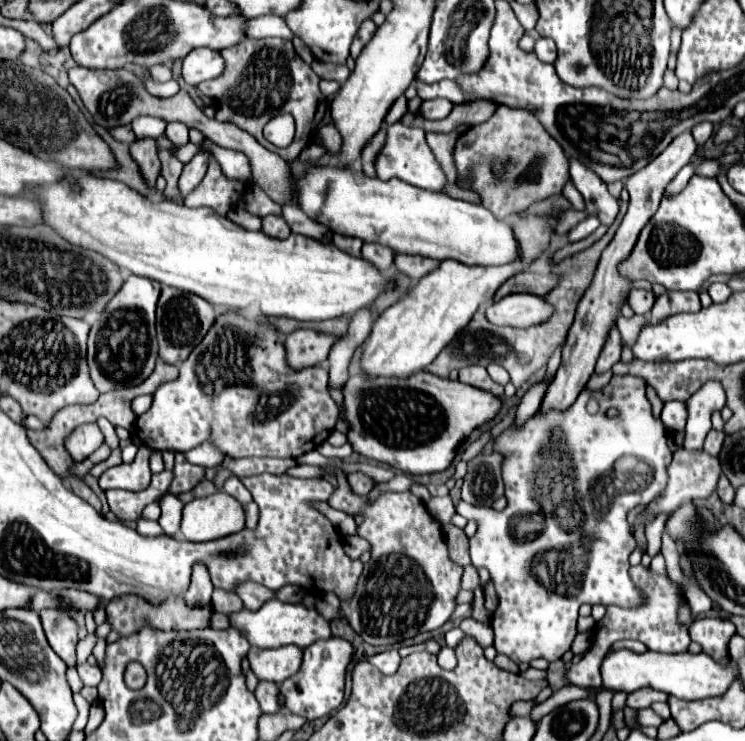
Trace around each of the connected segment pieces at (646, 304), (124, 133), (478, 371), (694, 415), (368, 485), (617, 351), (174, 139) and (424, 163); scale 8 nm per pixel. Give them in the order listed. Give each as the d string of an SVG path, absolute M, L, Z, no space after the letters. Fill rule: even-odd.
M633 288L629 292L627 302L635 310L635 314L649 314L653 304L655 304L655 294L651 290L637 290L637 288Z
M119 126L119 128L113 128L111 134L113 134L113 138L115 138L117 142L125 142L125 144L133 144L133 142L135 142L135 134L133 134L131 126Z
M467 366L467 368L461 368L459 370L459 380L465 382L465 384L471 384L475 388L489 390L495 396L503 396L503 386L501 384L495 384L489 378L489 374L487 374L487 370L483 366Z
M717 380L705 382L687 402L687 426L685 426L685 444L683 448L695 450L703 448L703 440L711 430L711 416L725 406L725 392Z
M351 472L347 476L347 480L349 480L349 484L351 484L355 494L369 494L375 488L375 484L377 484L371 476L367 476L363 472Z
M615 328L615 330L611 330L611 336L609 336L599 360L597 360L595 374L603 374L603 372L611 370L611 366L619 362L619 358L621 358L621 344L619 342L621 342L621 336L619 336L619 330Z
M169 122L167 124L167 138L171 140L171 154L175 156L175 148L179 148L179 146L183 146L187 140L189 140L189 136L187 136L187 132L189 132L189 128L183 124L183 122Z
M401 122L387 126L387 142L385 142L385 146L377 158L377 178L379 180L399 178L411 186L433 190L433 192L443 192L445 186L449 184L441 164L437 162L433 150L429 148L429 144L425 140L425 130L423 128L411 128L411 126L405 126Z

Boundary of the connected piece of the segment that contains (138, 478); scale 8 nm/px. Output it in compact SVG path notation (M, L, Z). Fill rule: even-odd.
M141 444L135 460L131 464L119 464L105 470L99 478L99 486L103 490L109 488L123 488L123 490L143 490L151 482L151 468L149 468L151 450Z

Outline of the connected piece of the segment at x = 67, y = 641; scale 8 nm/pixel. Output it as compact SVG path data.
M41 610L39 612L45 636L55 650L55 654L67 664L75 664L75 646L77 646L77 624L75 620L61 610Z

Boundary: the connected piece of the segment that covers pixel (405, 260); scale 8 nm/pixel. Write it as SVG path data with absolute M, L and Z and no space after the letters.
M395 254L395 266L401 274L409 276L411 280L419 280L427 276L431 270L439 266L439 260L433 258L423 258L423 256L413 256L413 254Z

